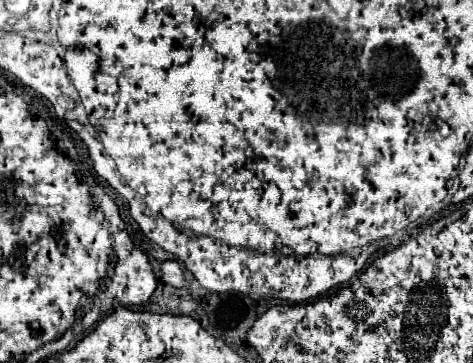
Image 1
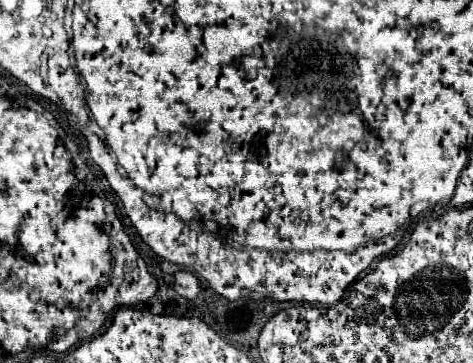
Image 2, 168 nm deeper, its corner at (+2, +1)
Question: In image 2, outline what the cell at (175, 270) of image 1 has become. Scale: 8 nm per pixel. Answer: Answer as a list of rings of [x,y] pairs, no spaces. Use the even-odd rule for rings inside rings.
[[[180,271],[174,277],[174,289],[178,295],[182,295],[184,299],[198,299],[200,291],[202,291],[202,283],[188,271]]]

